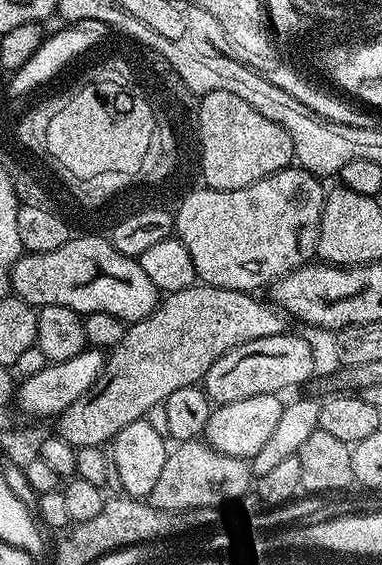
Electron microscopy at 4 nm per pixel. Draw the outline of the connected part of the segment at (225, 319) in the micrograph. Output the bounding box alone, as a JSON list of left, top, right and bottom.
[57,285,289,448]

